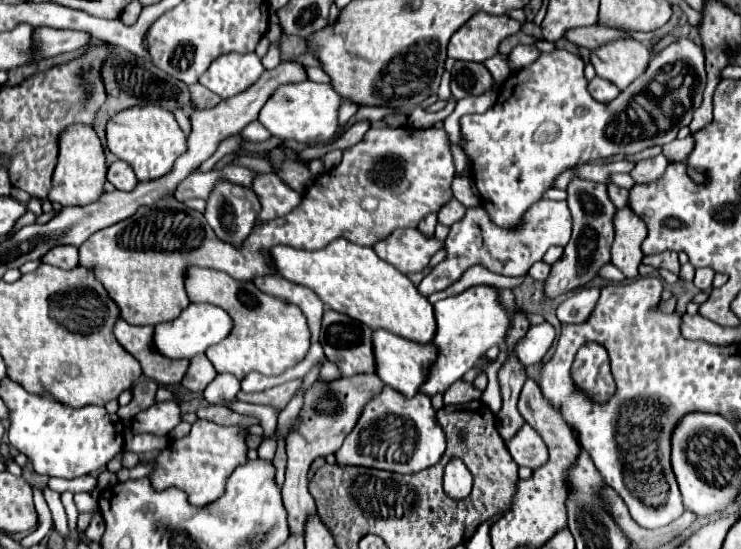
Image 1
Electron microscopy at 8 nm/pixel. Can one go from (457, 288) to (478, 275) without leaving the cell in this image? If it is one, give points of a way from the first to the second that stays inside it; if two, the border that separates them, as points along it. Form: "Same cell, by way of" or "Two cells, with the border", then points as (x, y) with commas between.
Same cell, by way of (467, 279)

